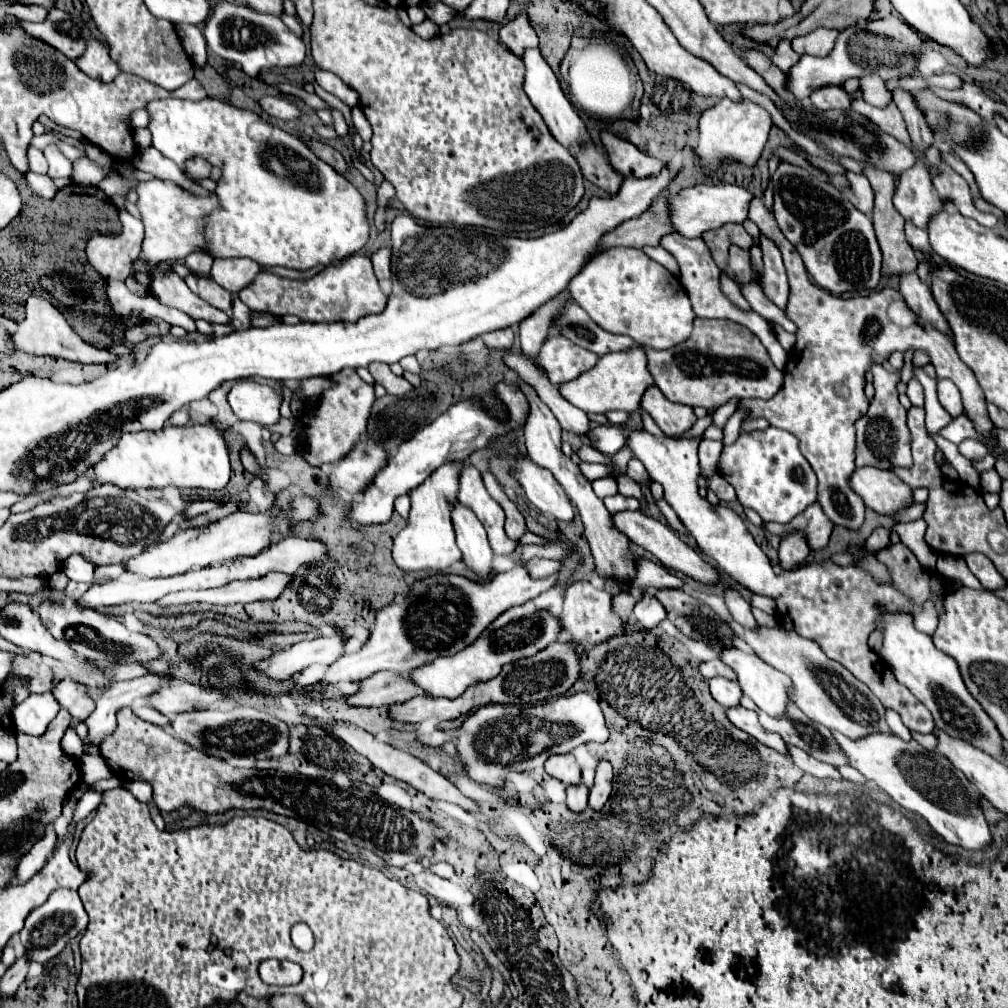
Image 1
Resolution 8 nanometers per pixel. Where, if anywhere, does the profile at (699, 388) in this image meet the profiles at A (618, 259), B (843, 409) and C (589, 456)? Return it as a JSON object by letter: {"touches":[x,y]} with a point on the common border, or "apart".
{"A":{"touches":[674,345]},"B":{"touches":[770,397]},"C":"apart"}

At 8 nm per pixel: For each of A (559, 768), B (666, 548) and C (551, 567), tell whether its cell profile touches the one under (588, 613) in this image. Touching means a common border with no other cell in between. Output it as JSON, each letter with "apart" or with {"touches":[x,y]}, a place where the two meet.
{"A":"apart","B":"apart","C":"apart"}

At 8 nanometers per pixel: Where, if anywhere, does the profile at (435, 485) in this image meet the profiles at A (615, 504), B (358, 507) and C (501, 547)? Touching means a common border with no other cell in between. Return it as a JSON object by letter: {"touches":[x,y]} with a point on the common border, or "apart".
{"A":"apart","B":{"touches":[435,470]},"C":{"touches":[458,482]}}

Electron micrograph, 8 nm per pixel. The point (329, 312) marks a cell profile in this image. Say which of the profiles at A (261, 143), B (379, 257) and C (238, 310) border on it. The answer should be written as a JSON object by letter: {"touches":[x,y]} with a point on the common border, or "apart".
{"A":{"touches":[341,260]},"B":{"touches":[373,268]},"C":{"touches":[244,303]}}

